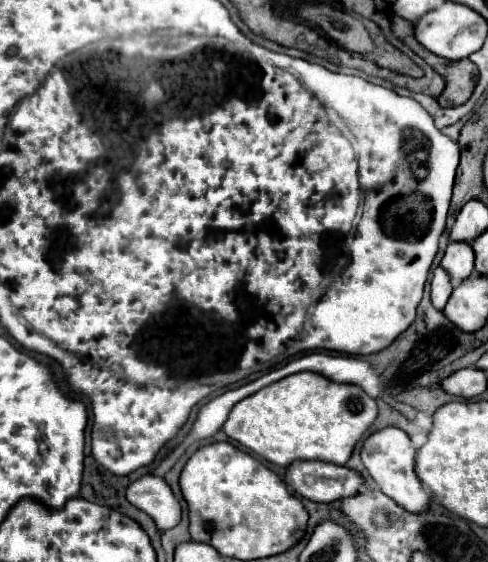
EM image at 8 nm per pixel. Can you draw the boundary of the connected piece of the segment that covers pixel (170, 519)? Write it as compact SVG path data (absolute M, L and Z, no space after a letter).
M142 476L134 480L126 490L126 498L132 506L152 516L160 532L170 530L180 522L180 504L170 486L158 476Z

